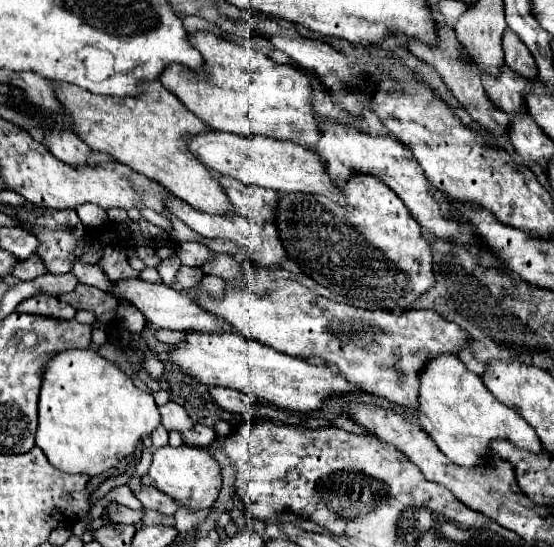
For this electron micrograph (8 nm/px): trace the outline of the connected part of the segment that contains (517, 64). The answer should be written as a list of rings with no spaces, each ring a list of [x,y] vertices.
[[[510,29],[504,33],[502,45],[504,45],[504,61],[506,61],[506,65],[510,69],[518,71],[524,79],[534,81],[534,77],[538,73],[536,71],[536,61],[532,57],[532,53],[526,49],[526,45]]]

